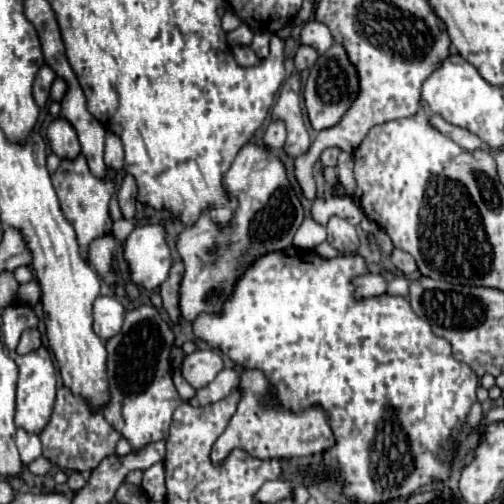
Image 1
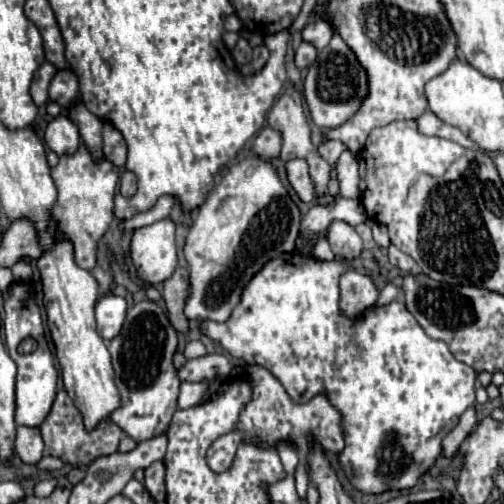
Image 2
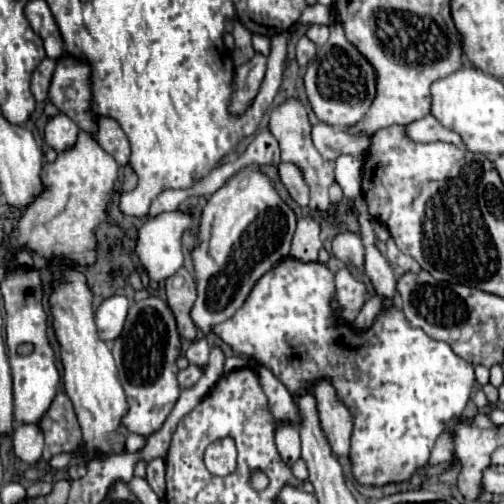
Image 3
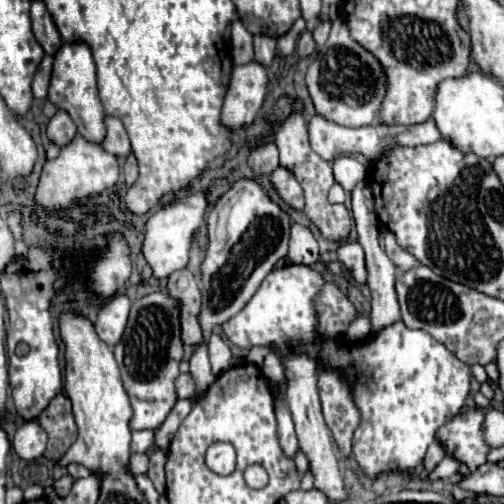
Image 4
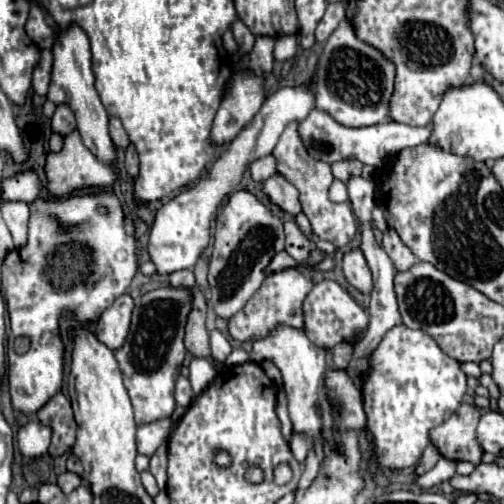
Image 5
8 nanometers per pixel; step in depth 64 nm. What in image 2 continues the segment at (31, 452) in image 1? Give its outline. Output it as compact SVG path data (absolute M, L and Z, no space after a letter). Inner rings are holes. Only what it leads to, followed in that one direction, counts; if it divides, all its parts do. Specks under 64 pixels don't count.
M18 426L14 448L16 448L18 458L24 464L36 464L42 458L42 450L44 450L44 444L40 440L40 430Z

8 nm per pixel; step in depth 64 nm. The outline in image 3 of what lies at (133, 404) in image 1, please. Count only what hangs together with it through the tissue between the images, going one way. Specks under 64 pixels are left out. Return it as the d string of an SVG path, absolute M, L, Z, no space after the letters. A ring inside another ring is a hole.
M148 296L134 302L134 306L128 310L122 334L114 340L112 354L128 400L128 414L124 414L122 426L128 432L148 438L162 428L180 394L176 380L178 368L174 364L180 354L180 336L168 304L158 296Z

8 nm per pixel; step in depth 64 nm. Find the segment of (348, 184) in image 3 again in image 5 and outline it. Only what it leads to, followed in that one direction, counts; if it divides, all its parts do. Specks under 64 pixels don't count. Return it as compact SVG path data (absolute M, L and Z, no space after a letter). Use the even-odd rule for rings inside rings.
M338 160L332 164L332 174L334 178L348 182L350 178L362 174L362 164L358 160Z

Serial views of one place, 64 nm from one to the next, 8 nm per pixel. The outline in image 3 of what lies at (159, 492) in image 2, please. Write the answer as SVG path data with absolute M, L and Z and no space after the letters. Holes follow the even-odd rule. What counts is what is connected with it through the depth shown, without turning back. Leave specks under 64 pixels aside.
M162 458L160 460L152 460L152 464L148 464L148 468L146 468L146 482L156 492L156 496L160 500L164 500L166 486L164 486L164 460Z

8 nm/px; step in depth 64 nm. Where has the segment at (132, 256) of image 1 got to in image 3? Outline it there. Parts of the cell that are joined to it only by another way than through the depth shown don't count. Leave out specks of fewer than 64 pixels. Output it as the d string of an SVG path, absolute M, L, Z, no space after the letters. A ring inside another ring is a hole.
M164 212L148 222L144 222L144 226L138 230L138 240L136 240L136 254L138 260L142 264L142 268L148 272L150 280L154 282L162 282L166 278L170 278L176 270L182 268L184 256L182 256L182 248L180 248L180 240L182 240L182 232L190 226L190 216L188 214L178 214L178 212Z

